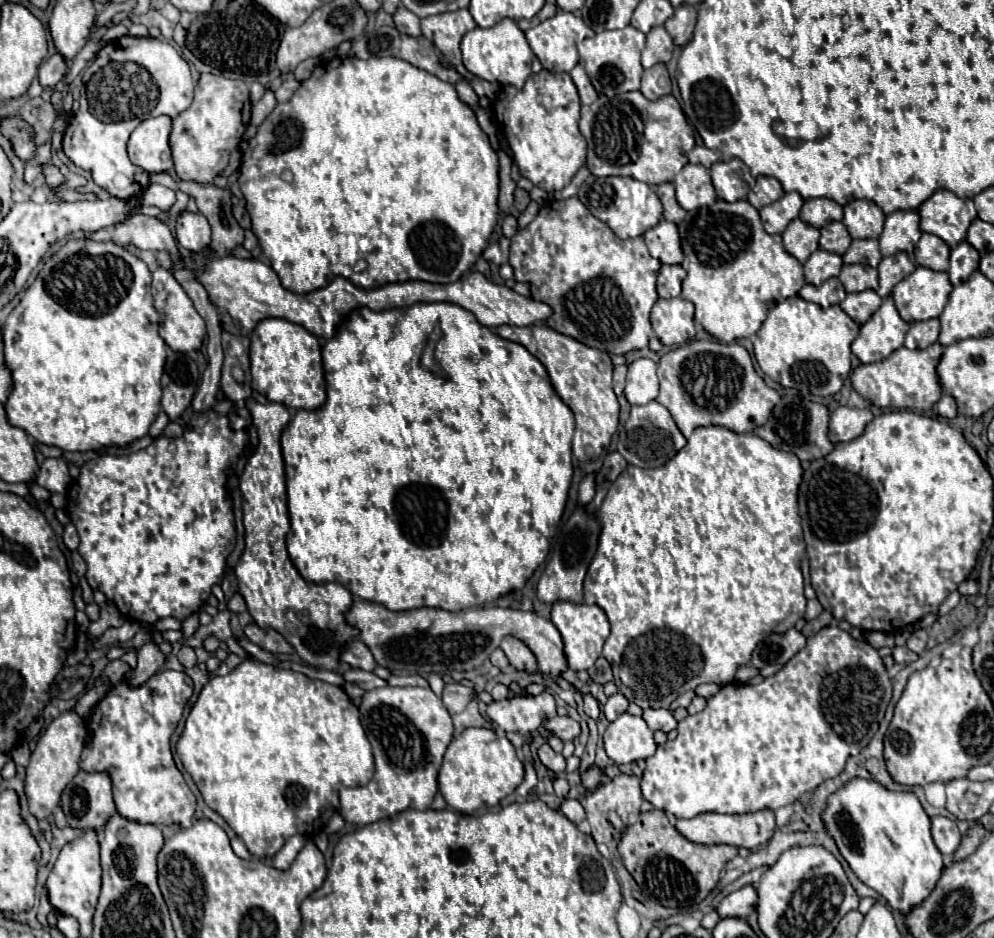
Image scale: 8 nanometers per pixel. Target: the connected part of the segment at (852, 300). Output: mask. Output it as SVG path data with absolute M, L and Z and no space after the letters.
M863 290L863 292L855 292L855 294L847 294L845 300L839 304L857 324L865 324L873 312L881 306L881 298L877 292L873 290Z

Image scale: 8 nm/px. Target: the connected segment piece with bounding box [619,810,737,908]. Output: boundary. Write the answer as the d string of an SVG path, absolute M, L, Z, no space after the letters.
M651 810L641 814L635 824L627 826L619 842L619 854L647 898L669 908L691 908L717 886L719 872L737 856L737 848L693 844L669 824L663 810Z

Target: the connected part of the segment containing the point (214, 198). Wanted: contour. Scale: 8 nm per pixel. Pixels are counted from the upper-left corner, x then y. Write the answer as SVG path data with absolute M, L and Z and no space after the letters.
M179 182L179 190L195 198L199 212L209 220L213 238L209 250L213 256L229 256L235 246L243 244L243 228L231 214L231 192L197 182Z

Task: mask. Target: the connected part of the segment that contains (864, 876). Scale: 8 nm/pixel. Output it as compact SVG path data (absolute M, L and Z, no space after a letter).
M855 778L845 788L829 796L823 820L827 832L835 838L839 852L849 862L851 870L859 876L859 880L879 892L887 900L887 904L901 914L907 914L915 906L919 906L919 902L923 902L927 894L931 894L935 882L939 882L943 874L943 856L931 838L931 820L913 792L891 792L877 782Z

